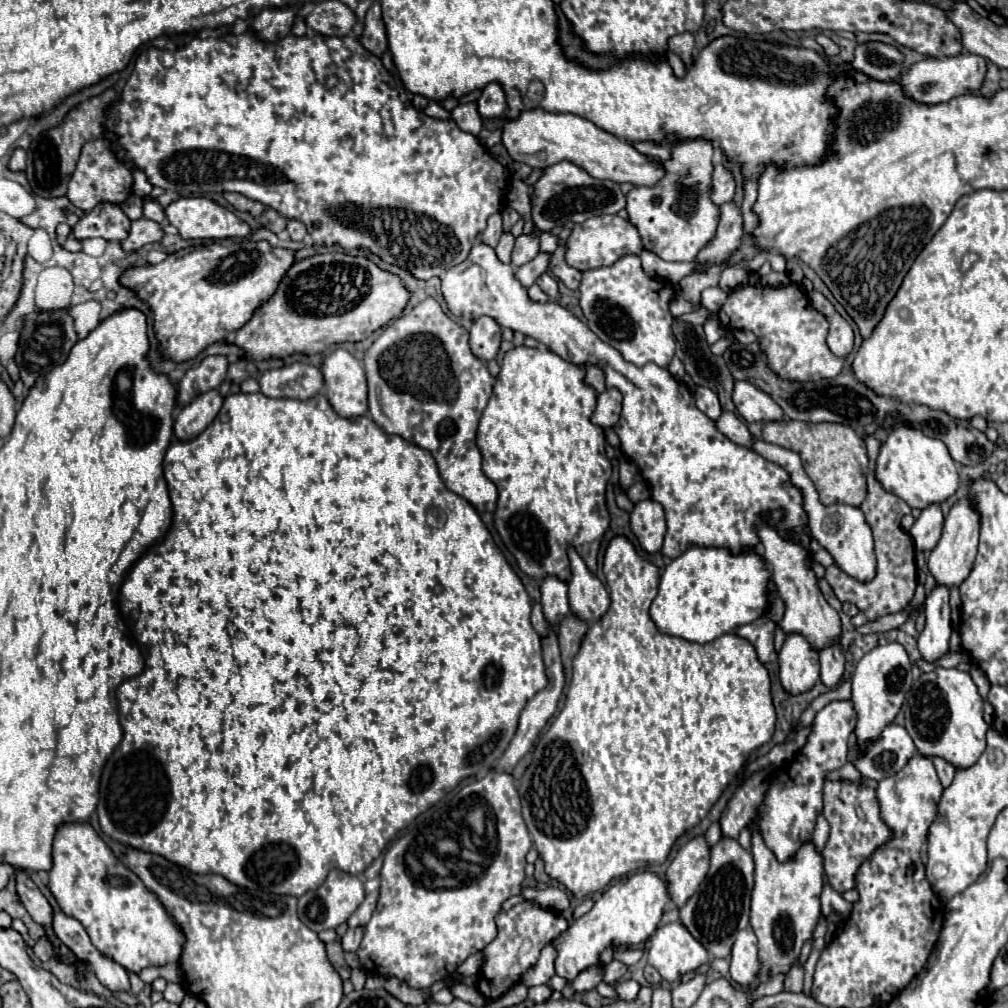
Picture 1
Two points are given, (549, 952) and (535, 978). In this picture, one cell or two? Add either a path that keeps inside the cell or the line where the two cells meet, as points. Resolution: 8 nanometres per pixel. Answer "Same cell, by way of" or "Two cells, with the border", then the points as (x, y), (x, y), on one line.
Same cell, by way of (543, 965)

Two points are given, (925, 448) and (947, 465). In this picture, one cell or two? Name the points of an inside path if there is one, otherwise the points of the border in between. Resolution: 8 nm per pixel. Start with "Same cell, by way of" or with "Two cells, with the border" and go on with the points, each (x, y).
Same cell, by way of (934, 449)

